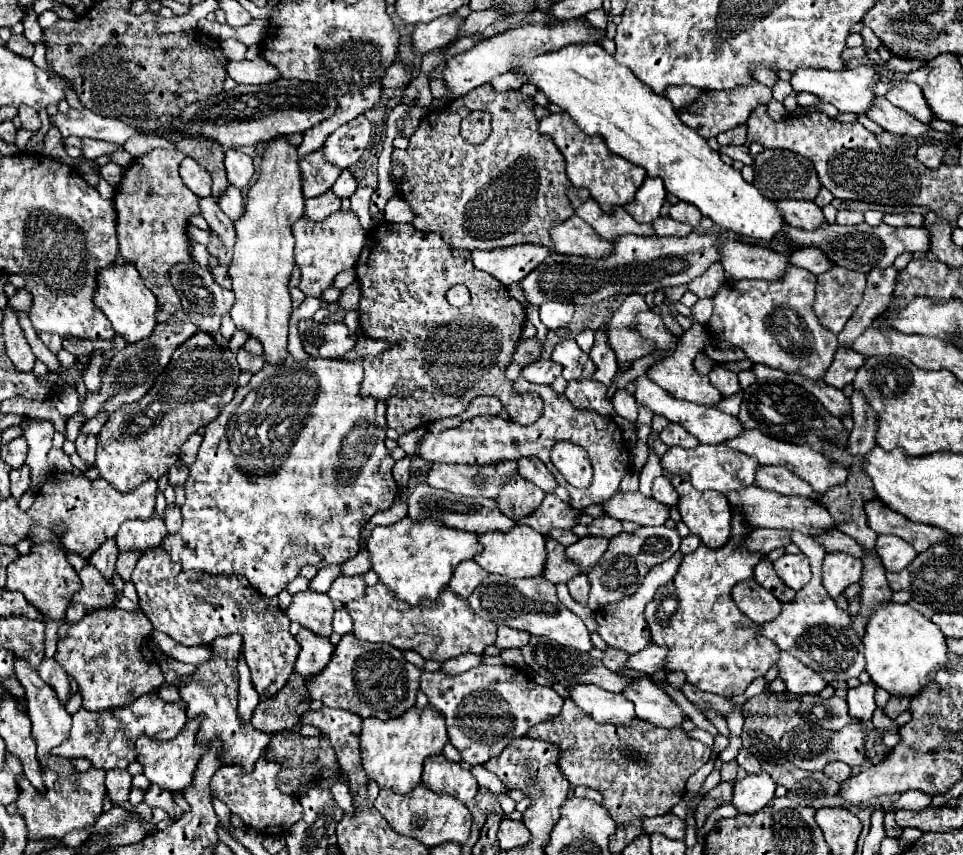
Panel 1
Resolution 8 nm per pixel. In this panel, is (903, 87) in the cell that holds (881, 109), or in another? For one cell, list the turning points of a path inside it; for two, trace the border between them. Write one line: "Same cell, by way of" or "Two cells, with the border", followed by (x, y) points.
Two cells, with the border (885, 97), (892, 104), (894, 104), (894, 106), (901, 108), (910, 116), (916, 118), (916, 120), (919, 120), (924, 124), (930, 125)

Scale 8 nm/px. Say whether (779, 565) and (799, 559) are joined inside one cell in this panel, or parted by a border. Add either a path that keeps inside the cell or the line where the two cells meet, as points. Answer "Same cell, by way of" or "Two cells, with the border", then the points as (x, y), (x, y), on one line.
Same cell, by way of (781, 562)

